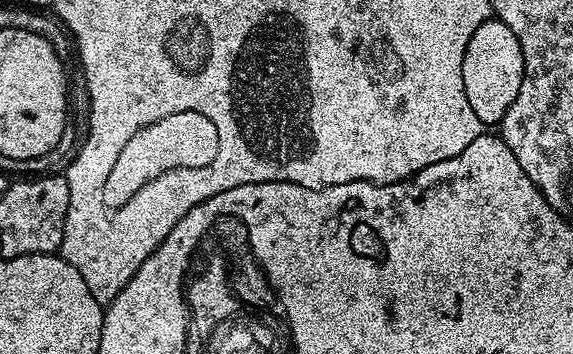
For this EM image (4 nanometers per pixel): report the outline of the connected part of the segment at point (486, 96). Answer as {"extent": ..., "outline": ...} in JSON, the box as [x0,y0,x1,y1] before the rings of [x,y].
{"extent":[463,18,524,126],"outline":[[[496,18],[485,20],[471,36],[463,58],[464,93],[467,94],[471,110],[483,126],[498,125],[506,116],[510,104],[519,94],[524,73],[522,47],[515,37],[515,32],[502,20]]]}

